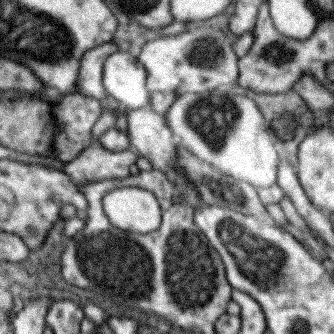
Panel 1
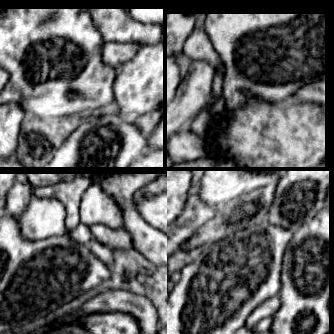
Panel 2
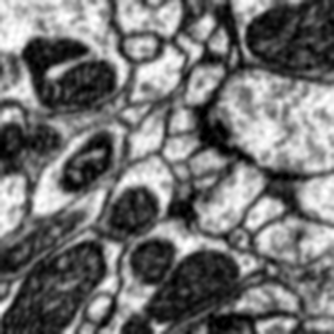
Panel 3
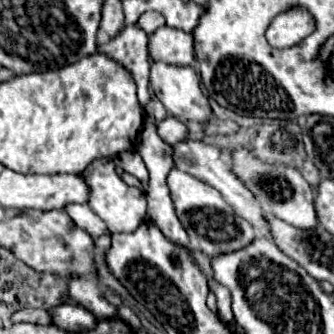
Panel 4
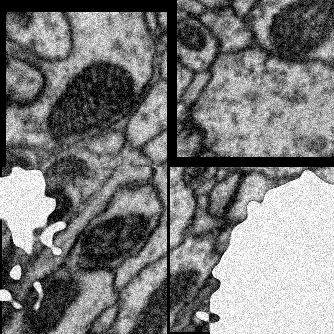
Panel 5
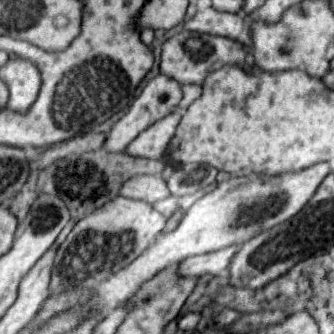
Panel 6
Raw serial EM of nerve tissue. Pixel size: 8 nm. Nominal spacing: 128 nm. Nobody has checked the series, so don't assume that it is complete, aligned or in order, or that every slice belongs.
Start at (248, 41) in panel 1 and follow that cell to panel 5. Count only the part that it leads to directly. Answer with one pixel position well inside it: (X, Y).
(191, 43)

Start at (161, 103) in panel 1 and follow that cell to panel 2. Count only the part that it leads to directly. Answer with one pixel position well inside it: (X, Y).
(147, 122)

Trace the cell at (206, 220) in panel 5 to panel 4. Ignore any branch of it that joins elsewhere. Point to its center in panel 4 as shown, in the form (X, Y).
(28, 192)

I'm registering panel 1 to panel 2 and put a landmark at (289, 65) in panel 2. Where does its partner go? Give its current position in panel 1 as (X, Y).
(24, 44)

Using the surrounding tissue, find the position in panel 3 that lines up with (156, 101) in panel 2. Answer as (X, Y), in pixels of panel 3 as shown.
(160, 86)

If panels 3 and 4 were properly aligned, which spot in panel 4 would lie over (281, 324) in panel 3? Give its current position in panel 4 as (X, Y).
(59, 319)

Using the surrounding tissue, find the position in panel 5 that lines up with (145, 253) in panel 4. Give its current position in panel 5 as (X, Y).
(195, 252)

